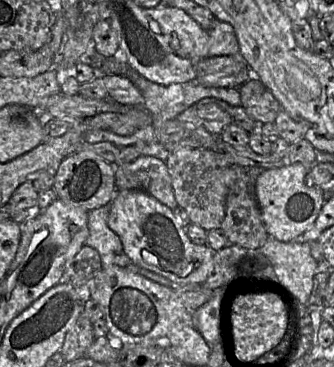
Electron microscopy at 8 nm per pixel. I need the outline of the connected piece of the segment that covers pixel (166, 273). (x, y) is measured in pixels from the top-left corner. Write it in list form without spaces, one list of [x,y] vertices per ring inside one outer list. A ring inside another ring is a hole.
[[[116,191],[110,203],[108,226],[120,237],[124,252],[134,264],[162,275],[174,284],[203,284],[213,271],[214,251],[207,244],[193,243],[172,209],[144,191]]]

